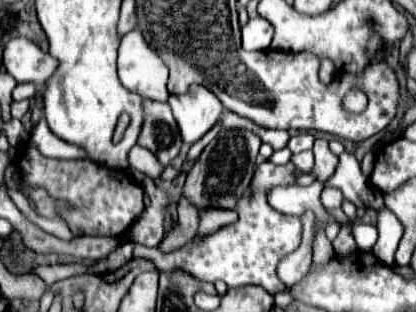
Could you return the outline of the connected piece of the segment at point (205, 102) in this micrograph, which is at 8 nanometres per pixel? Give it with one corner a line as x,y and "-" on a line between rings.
191,85
185,95
171,95
169,105
187,145
199,141
221,117
221,101
203,85

